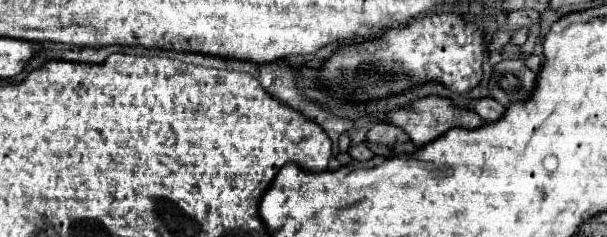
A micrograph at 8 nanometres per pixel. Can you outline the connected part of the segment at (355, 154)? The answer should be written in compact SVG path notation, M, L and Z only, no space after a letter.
M358 144L358 146L350 148L350 156L352 156L352 160L370 160L370 158L374 158L374 152L366 144Z

